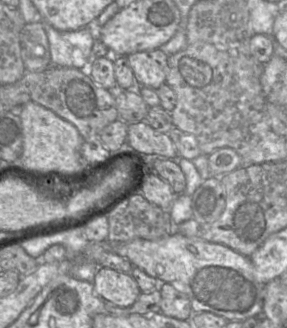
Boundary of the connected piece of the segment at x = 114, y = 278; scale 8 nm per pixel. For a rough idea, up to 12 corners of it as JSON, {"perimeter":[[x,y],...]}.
{"perimeter":[[100,267],[95,293],[118,307],[142,291],[128,273]]}

